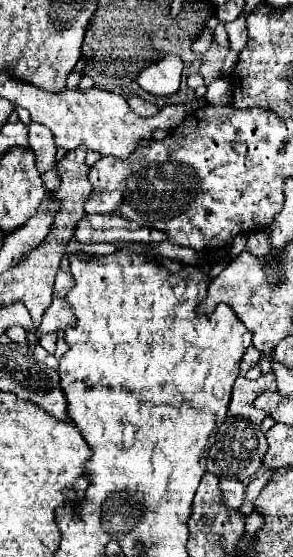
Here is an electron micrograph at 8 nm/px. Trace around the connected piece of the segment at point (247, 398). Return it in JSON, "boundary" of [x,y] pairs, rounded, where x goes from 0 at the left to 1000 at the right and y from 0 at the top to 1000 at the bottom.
{"boundary":[[[928,670],[894,673],[874,684],[853,684],[840,677],[812,677],[792,698],[792,716],[785,716],[785,741],[819,745],[853,752],[867,763],[887,763],[908,745],[908,738],[881,738],[860,731],[867,716],[901,706],[901,702],[942,702],[942,684]]]}

